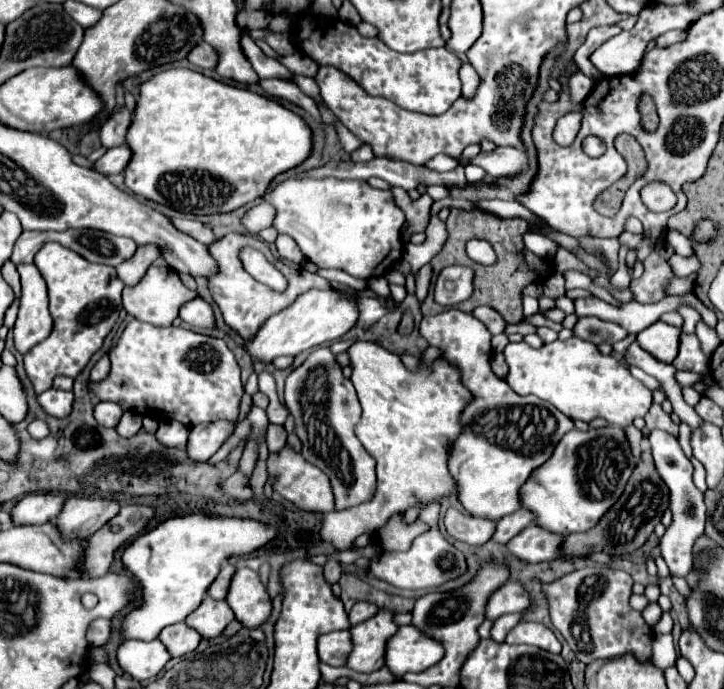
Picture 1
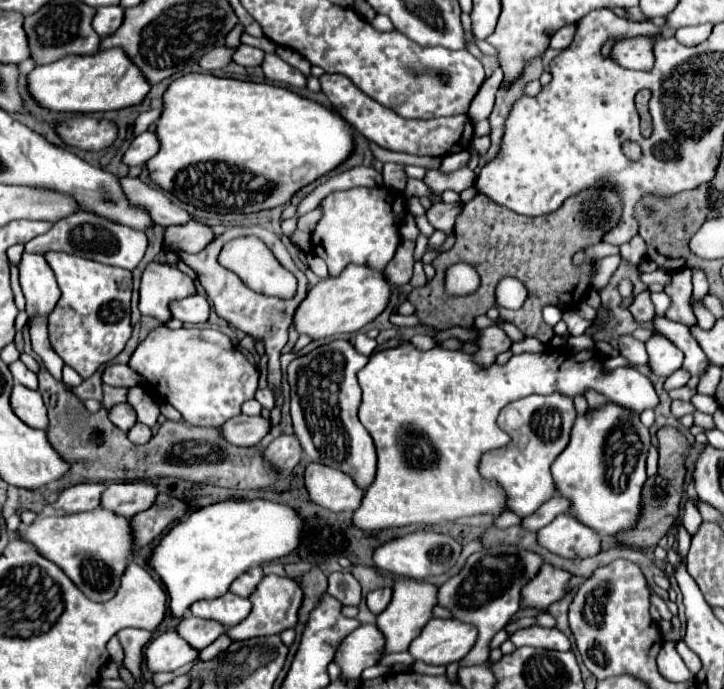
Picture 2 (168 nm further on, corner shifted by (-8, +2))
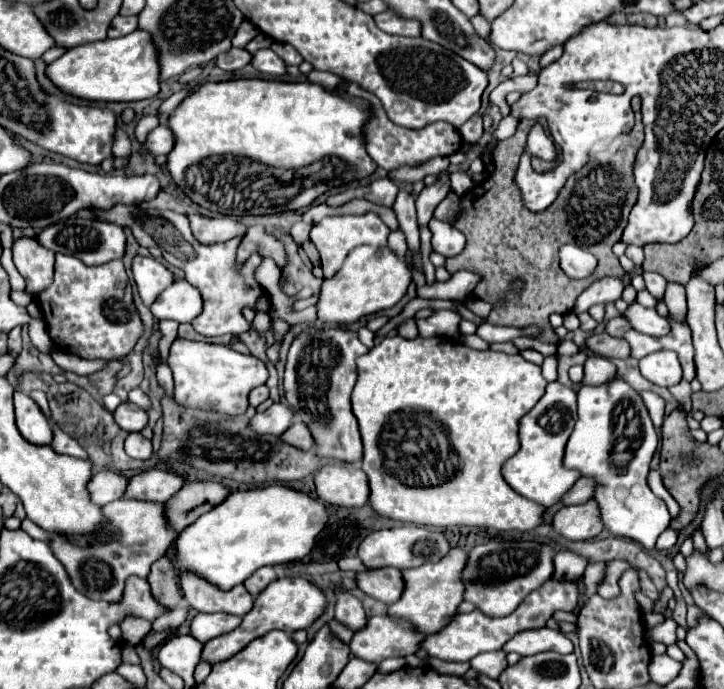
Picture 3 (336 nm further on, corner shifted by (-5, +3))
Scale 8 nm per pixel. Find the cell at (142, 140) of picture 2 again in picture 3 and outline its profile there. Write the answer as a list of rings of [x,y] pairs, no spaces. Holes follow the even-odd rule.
[[[158,126],[156,130],[150,132],[148,140],[146,140],[146,148],[158,156],[158,154],[166,154],[174,148],[174,134],[168,126]]]

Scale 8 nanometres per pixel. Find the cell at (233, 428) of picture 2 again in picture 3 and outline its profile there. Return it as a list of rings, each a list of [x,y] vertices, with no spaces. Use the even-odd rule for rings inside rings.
[[[272,404],[266,412],[254,416],[254,420],[250,422],[250,428],[254,428],[254,432],[280,436],[290,428],[292,422],[294,422],[294,412],[288,406]]]

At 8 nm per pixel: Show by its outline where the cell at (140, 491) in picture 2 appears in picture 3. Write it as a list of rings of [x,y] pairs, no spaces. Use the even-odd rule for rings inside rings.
[[[150,468],[150,470],[144,470],[144,472],[140,472],[140,474],[136,474],[136,476],[130,478],[128,490],[126,490],[126,498],[166,502],[184,484],[186,484],[186,478],[180,476],[180,474],[176,474],[176,472]]]

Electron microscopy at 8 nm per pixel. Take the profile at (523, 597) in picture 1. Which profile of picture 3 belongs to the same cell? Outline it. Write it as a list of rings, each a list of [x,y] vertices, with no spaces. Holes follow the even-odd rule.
[[[560,550],[556,554],[556,562],[554,562],[554,578],[558,580],[576,580],[584,574],[586,566],[588,566],[588,558],[570,550]]]

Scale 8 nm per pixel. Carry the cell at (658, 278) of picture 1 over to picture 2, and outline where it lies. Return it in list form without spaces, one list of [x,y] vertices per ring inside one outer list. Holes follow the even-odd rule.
[[[641,291],[635,297],[635,301],[631,303],[629,311],[633,313],[633,317],[637,321],[649,321],[649,319],[653,319],[655,317],[655,305],[651,301],[651,293],[649,291]]]

